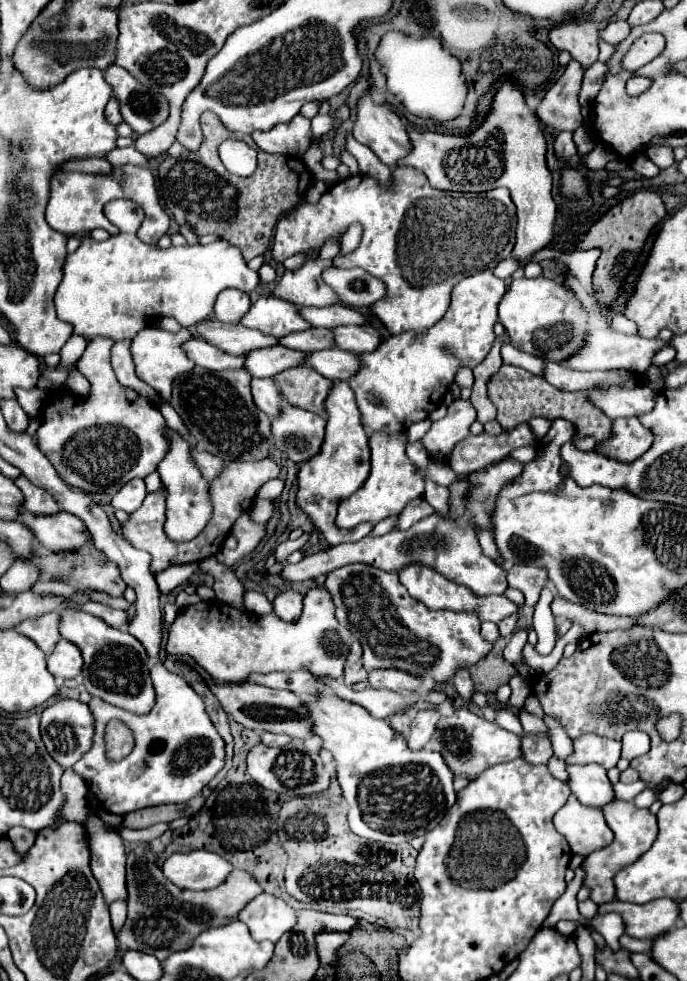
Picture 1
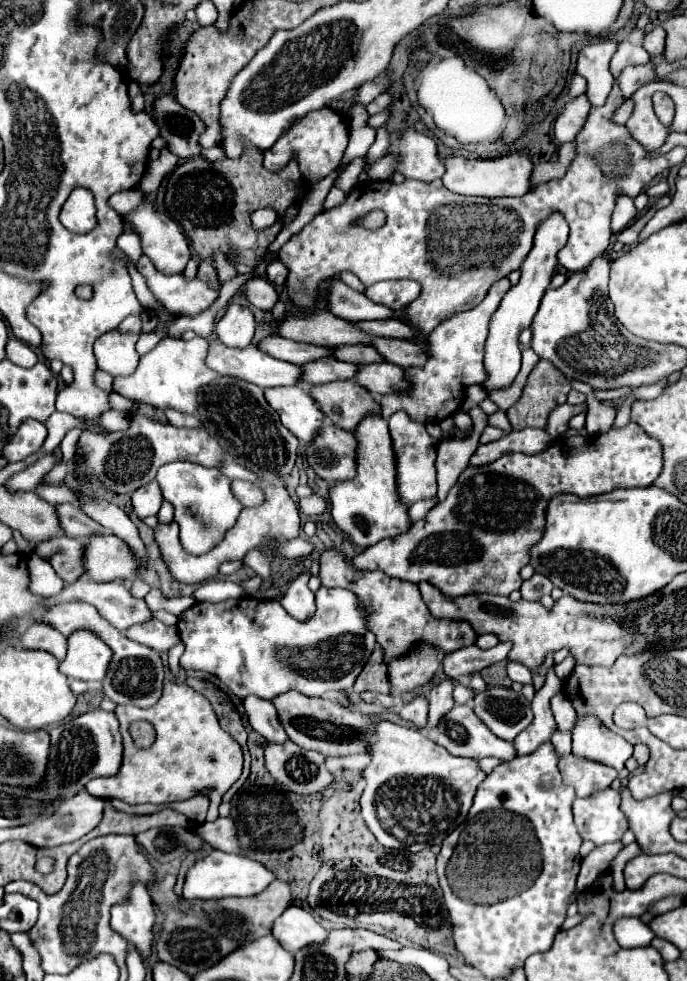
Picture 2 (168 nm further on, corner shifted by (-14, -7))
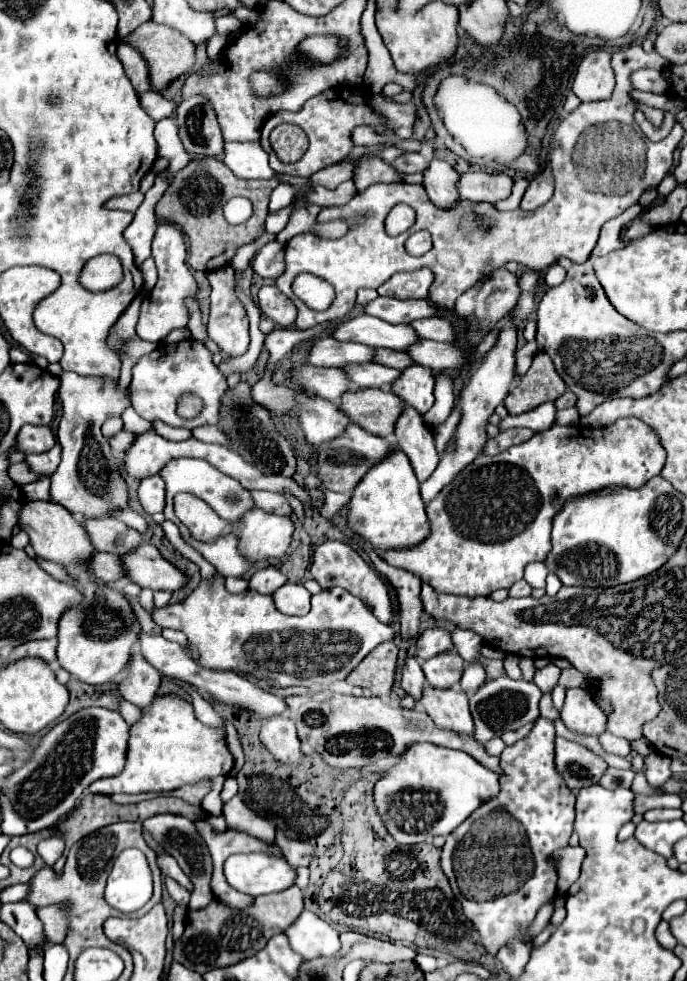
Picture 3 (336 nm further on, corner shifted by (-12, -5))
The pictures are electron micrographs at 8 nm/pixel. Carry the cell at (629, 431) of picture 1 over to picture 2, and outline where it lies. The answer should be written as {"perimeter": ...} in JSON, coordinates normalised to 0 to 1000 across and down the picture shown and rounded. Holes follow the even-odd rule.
{"perimeter":[[[916,430],[910,436],[889,436],[881,442],[854,451],[846,459],[828,457],[825,453],[814,455],[811,451],[779,465],[770,463],[735,463],[726,469],[709,475],[683,475],[656,497],[654,506],[630,516],[624,524],[598,534],[598,538],[575,548],[560,548],[546,557],[537,557],[525,565],[505,569],[508,577],[517,581],[555,581],[563,587],[595,591],[595,593],[627,593],[651,608],[674,608],[674,606],[729,606],[741,608],[747,601],[758,599],[755,581],[770,575],[770,559],[790,546],[790,526],[796,512],[802,506],[814,502],[828,502],[843,508],[869,506],[878,502],[889,502],[895,497],[939,497],[948,495],[951,489],[962,483],[965,475],[965,455],[959,449],[942,444],[924,430]]]}

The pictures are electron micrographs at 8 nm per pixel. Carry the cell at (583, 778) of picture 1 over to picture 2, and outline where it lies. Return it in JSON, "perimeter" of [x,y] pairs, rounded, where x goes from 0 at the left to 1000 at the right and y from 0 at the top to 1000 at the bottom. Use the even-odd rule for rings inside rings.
{"perimeter":[[[834,769],[817,773],[814,785],[820,791],[820,797],[834,801],[840,811],[854,813],[866,807],[875,807],[878,803],[886,803],[889,797],[898,793],[898,785],[872,777],[846,775]]]}

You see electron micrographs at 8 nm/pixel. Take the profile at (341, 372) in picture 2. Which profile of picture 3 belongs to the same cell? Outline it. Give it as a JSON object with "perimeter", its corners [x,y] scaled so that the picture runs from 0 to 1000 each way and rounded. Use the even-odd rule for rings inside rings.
{"perimeter":[[[555,371],[505,373],[499,377],[508,379],[508,385],[517,396],[569,396],[569,389],[584,383],[584,377],[563,375]]]}

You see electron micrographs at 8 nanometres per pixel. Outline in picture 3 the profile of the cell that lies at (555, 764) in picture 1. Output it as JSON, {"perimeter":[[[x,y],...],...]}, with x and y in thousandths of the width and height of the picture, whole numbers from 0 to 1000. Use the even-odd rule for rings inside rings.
{"perimeter":[[[790,707],[787,709],[787,714],[785,714],[785,726],[787,726],[790,732],[799,732],[799,734],[811,734],[814,732],[814,726],[802,718],[802,707]]]}

